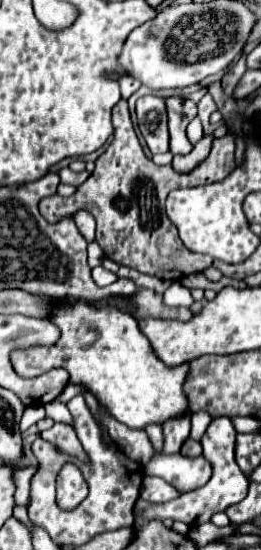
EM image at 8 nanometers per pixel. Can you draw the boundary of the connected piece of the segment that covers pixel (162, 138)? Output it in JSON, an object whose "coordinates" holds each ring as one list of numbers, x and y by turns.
{"coordinates":[[143,96,137,100,137,120,139,130,151,150,151,154,169,152,169,132,167,132,167,112,165,102,159,96]]}

